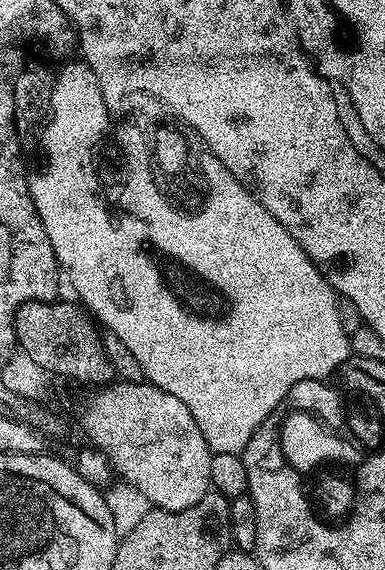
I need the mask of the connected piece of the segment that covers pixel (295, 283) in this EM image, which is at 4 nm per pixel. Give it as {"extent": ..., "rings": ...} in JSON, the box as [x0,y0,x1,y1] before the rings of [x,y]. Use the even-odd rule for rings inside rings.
{"extent":[29,62,350,458],"rings":[[[85,62],[66,64],[57,69],[54,78],[54,88],[51,90],[51,102],[48,119],[45,121],[46,129],[42,132],[42,148],[46,151],[46,165],[38,173],[29,177],[30,197],[38,211],[38,217],[43,224],[45,220],[110,220],[110,226],[44,226],[44,234],[48,234],[48,242],[52,242],[52,250],[58,259],[59,269],[70,279],[77,299],[84,305],[85,311],[106,332],[114,332],[132,350],[132,355],[140,362],[145,379],[155,384],[160,390],[180,398],[184,406],[188,406],[192,418],[196,418],[196,426],[200,426],[200,434],[204,434],[204,442],[208,442],[211,453],[225,458],[233,452],[241,454],[248,446],[252,434],[268,417],[274,415],[276,406],[295,391],[297,384],[305,380],[318,380],[329,372],[337,373],[345,360],[350,359],[350,333],[344,330],[340,322],[338,309],[338,293],[326,281],[320,269],[304,254],[304,250],[276,222],[276,218],[258,200],[257,195],[247,185],[240,184],[238,179],[229,172],[216,158],[213,152],[206,155],[206,176],[210,176],[210,189],[213,195],[210,198],[210,208],[198,220],[182,220],[182,216],[174,216],[166,204],[162,204],[162,196],[154,192],[154,184],[150,184],[146,173],[146,148],[142,148],[142,136],[134,132],[134,128],[124,130],[120,134],[110,128],[106,120],[106,111],[111,105],[102,97],[100,86],[96,82],[96,74]]]}

